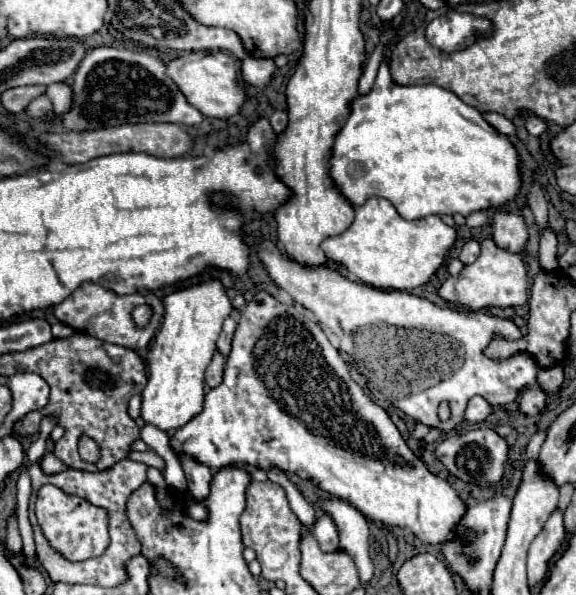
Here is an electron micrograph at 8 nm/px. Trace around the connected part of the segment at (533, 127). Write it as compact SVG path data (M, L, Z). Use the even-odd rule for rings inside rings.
M531 116L526 119L524 122L524 126L526 126L526 130L532 134L532 136L540 136L542 132L546 132L546 122L542 120L542 118L538 118L538 116Z

